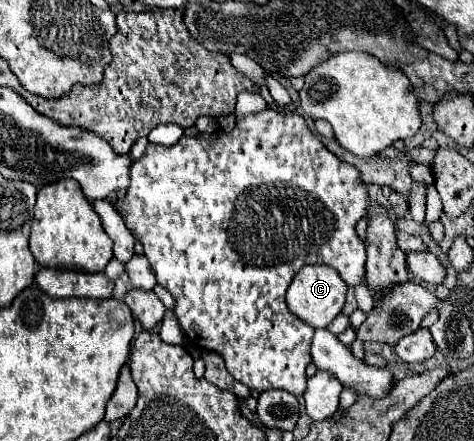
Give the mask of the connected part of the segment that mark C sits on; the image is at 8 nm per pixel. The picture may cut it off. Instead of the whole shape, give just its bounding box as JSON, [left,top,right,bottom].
[286,265,348,329]

